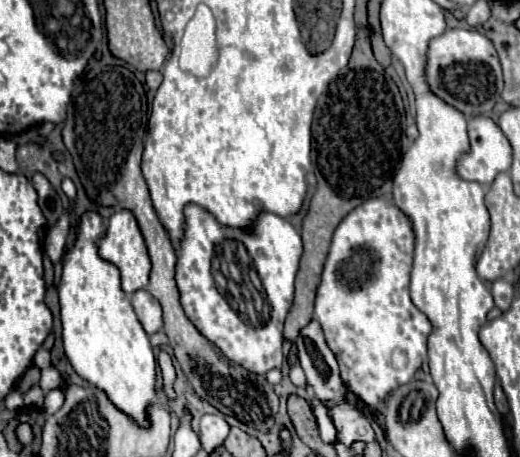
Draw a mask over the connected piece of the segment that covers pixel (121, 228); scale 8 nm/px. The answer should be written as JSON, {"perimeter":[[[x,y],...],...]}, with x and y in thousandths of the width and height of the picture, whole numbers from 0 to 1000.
{"perimeter":[[[235,460],[235,464],[223,464],[223,468],[212,473],[208,495],[204,495],[204,512],[188,530],[188,556],[192,556],[196,569],[219,578],[231,591],[235,635],[242,643],[254,643],[254,639],[262,639],[262,635],[269,635],[285,621],[288,565],[285,565],[285,551],[281,551],[281,538],[277,538],[277,521],[265,503],[262,477],[246,460]]]}

